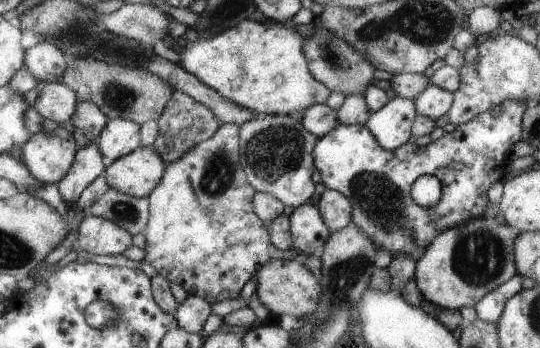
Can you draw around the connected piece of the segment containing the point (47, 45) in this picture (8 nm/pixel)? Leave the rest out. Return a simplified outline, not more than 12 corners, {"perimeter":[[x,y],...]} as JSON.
{"perimeter":[[50,38],[28,48],[38,82],[59,82],[64,54]]}

